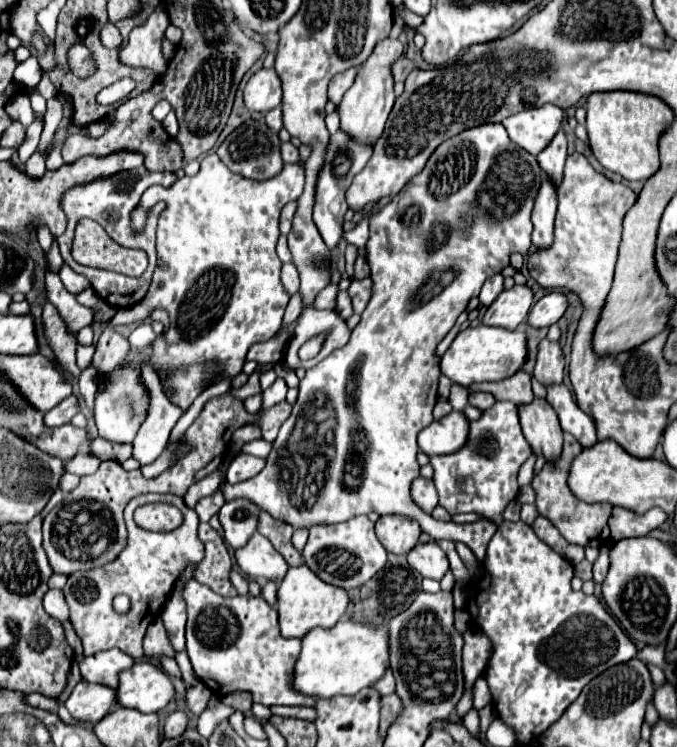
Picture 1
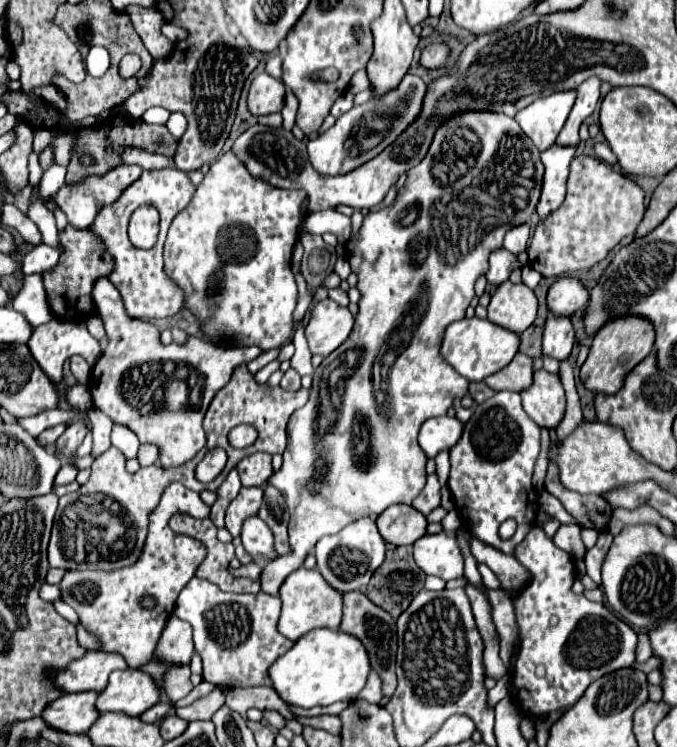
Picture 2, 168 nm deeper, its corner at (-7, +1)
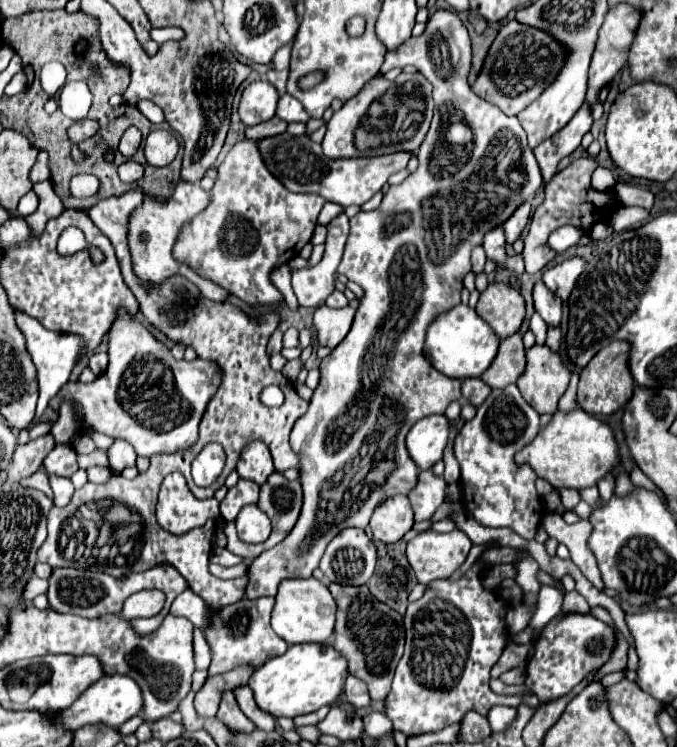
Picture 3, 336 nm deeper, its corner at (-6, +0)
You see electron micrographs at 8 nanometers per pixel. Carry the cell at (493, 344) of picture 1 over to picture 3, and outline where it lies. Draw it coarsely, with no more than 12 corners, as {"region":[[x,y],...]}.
{"region":[[468,305],[438,315],[424,353],[454,379],[480,377],[498,335]]}

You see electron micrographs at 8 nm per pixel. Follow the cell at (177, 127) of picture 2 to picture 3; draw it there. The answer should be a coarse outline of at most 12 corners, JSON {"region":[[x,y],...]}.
{"region":[[140,101],[140,109],[152,123],[164,121],[164,111],[152,101]]}

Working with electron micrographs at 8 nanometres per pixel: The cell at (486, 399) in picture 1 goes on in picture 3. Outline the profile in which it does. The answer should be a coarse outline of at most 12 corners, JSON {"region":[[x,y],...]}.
{"region":[[464,379],[464,401],[482,405],[490,387],[482,379]]}

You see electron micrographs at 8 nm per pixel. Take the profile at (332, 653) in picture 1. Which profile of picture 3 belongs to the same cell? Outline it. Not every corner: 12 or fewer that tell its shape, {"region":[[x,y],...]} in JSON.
{"region":[[300,643],[248,681],[260,709],[296,717],[332,705],[348,661]]}

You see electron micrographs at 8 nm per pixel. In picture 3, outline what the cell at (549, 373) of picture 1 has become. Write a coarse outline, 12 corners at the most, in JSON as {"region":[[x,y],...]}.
{"region":[[542,281],[534,285],[534,307],[548,327],[562,323],[562,299]]}

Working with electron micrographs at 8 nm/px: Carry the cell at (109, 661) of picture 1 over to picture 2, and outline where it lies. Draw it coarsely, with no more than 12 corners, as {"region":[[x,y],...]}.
{"region":[[85,652],[53,672],[63,694],[99,692],[127,662],[115,652]]}

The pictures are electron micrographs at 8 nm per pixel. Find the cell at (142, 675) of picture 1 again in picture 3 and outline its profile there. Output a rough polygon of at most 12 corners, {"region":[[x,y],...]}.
{"region":[[104,675],[60,721],[120,727],[142,711],[142,691],[126,675]]}

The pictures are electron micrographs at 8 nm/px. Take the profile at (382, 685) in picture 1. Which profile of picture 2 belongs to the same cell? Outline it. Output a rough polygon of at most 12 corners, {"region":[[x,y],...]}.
{"region":[[369,674],[357,700],[369,704],[381,702],[381,678]]}

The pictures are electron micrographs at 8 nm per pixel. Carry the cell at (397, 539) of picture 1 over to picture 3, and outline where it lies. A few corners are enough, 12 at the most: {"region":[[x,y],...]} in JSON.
{"region":[[408,497],[386,499],[372,515],[376,541],[396,543],[414,527]]}

